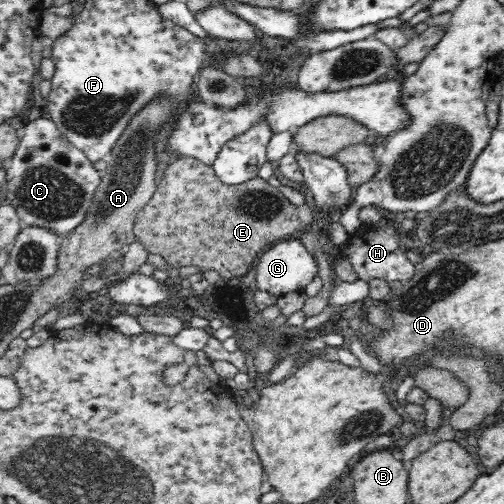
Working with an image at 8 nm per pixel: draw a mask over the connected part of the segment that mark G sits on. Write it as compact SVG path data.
M297 236L284 238L271 244L256 258L254 268L256 269L256 290L266 290L277 297L287 292L303 291L308 283L318 276L316 260Z

